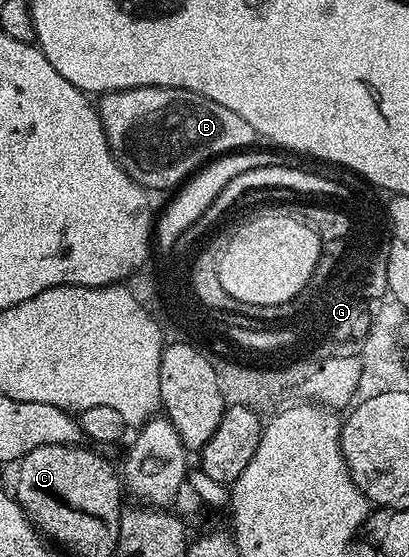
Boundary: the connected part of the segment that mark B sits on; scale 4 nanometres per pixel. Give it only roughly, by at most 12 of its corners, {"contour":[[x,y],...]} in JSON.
{"contour":[[121,90],[97,109],[148,191],[254,147],[249,120],[188,90]]}

